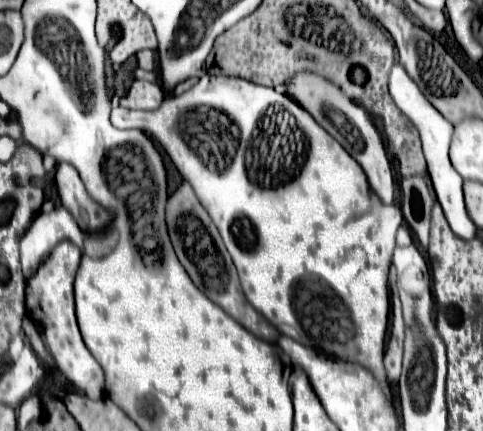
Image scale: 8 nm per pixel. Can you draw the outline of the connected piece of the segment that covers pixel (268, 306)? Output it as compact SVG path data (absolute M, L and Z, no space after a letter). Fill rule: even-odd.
M206 73L186 93L166 97L156 111L114 107L110 121L116 129L142 129L158 139L218 227L238 269L246 299L282 335L298 343L310 341L310 337L302 333L298 317L294 317L294 301L290 301L294 293L290 293L290 289L294 289L294 281L306 277L306 273L310 273L310 277L322 277L322 281L342 297L342 305L350 309L350 337L346 337L346 341L334 341L330 355L370 369L392 401L382 353L390 311L388 271L402 213L398 207L378 201L362 167L310 113L270 87L240 77ZM270 105L280 105L296 119L296 127L308 145L302 169L292 181L274 189L262 189L250 183L244 153L252 131Z

